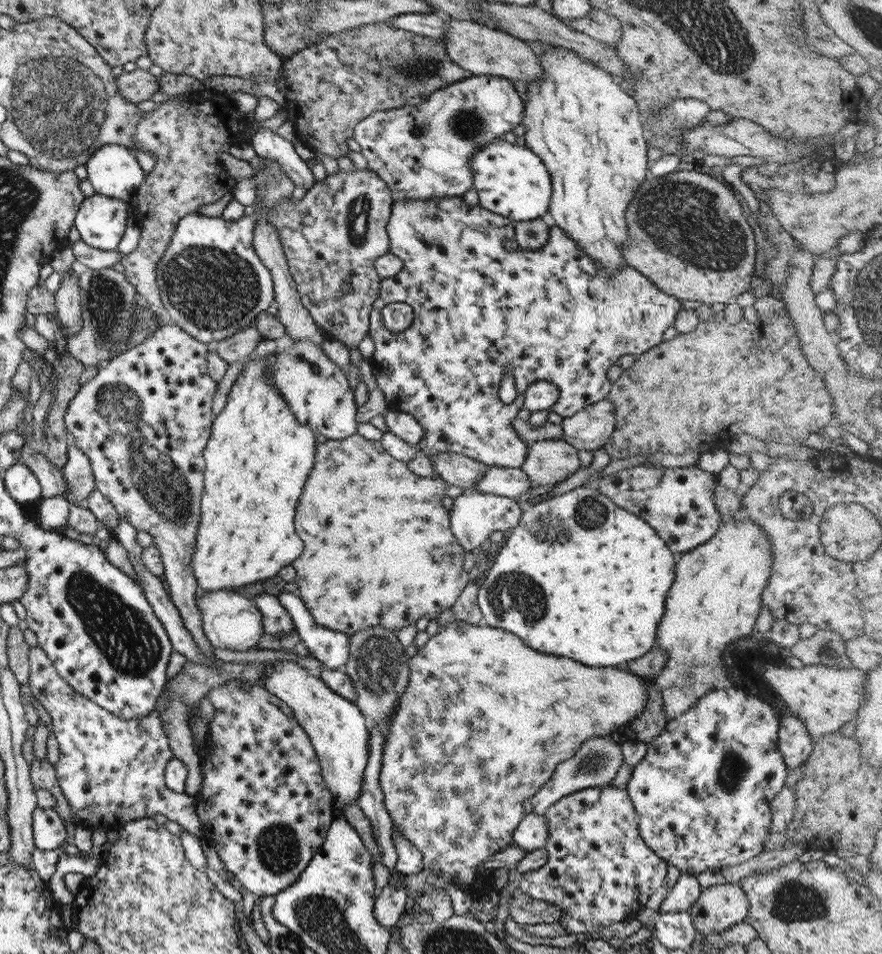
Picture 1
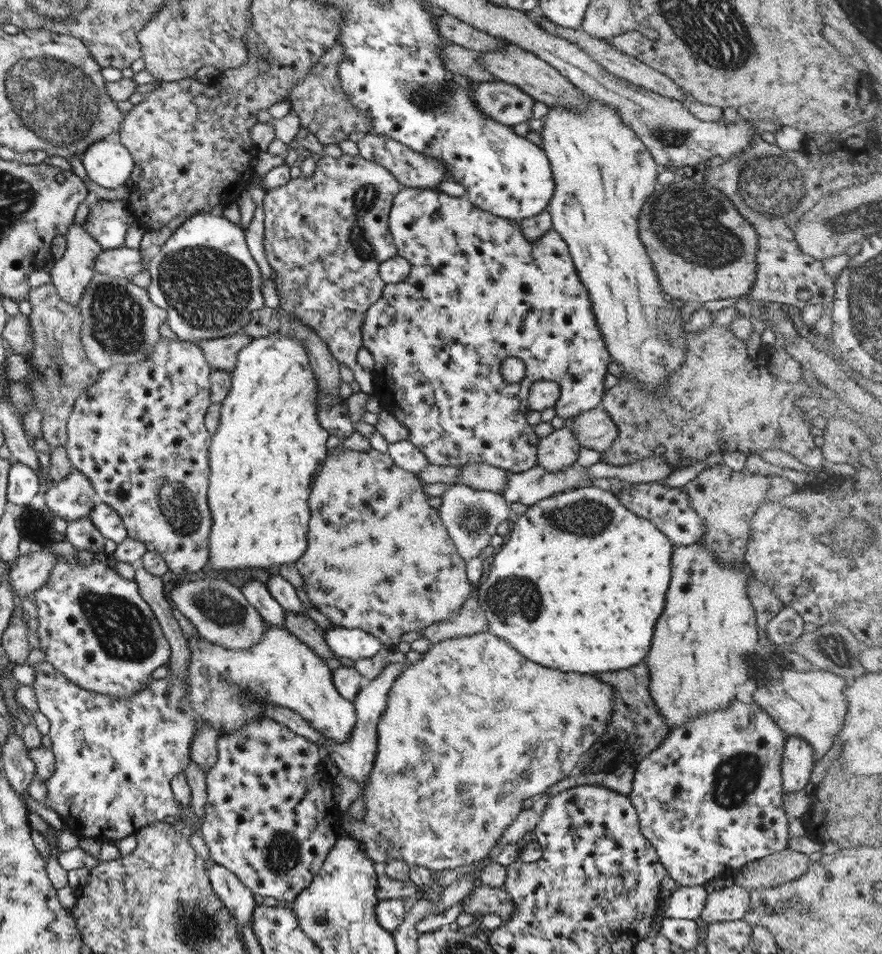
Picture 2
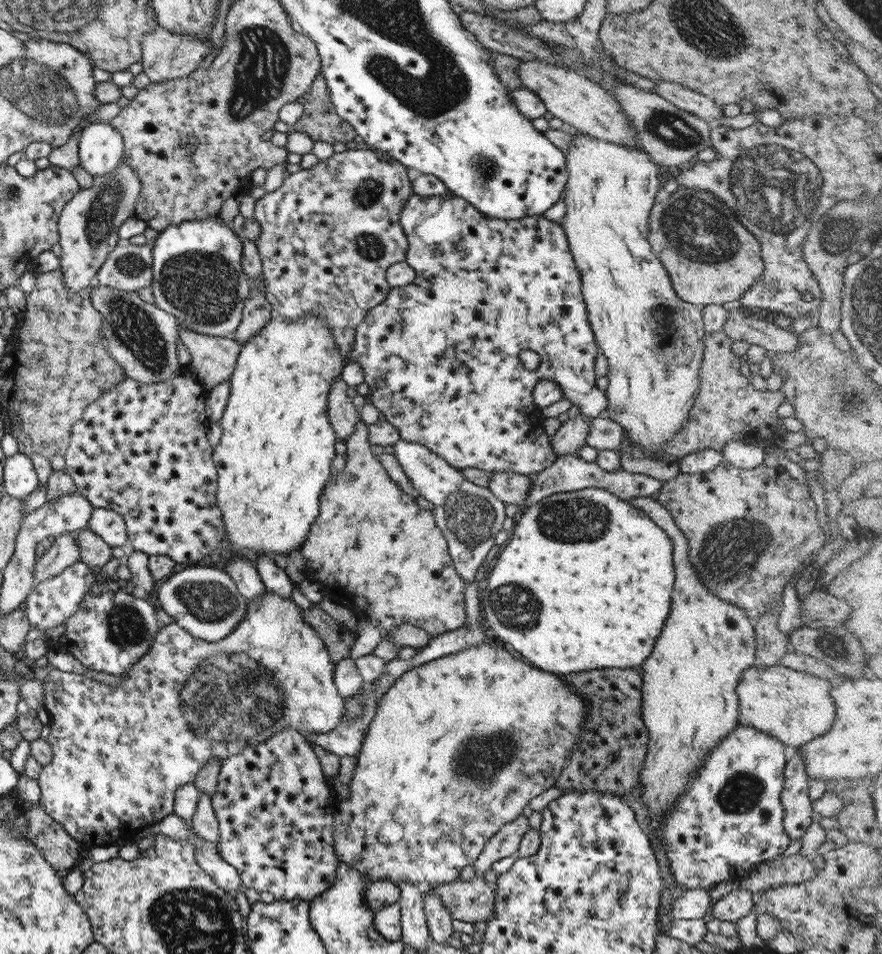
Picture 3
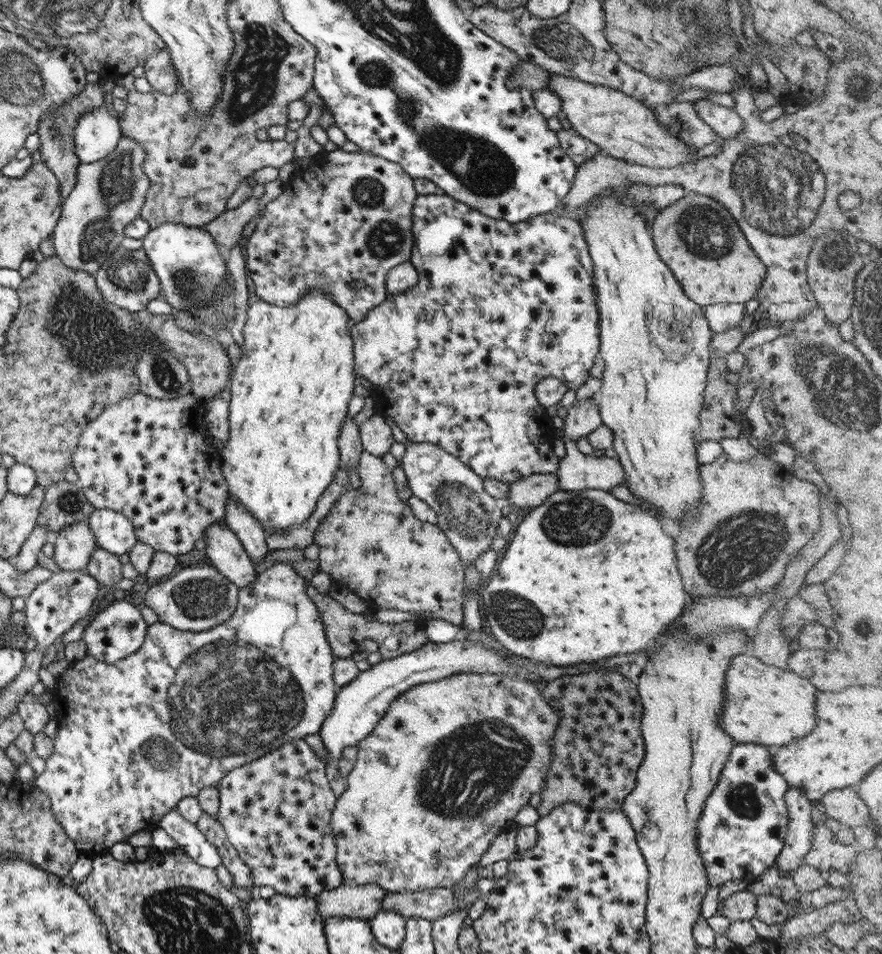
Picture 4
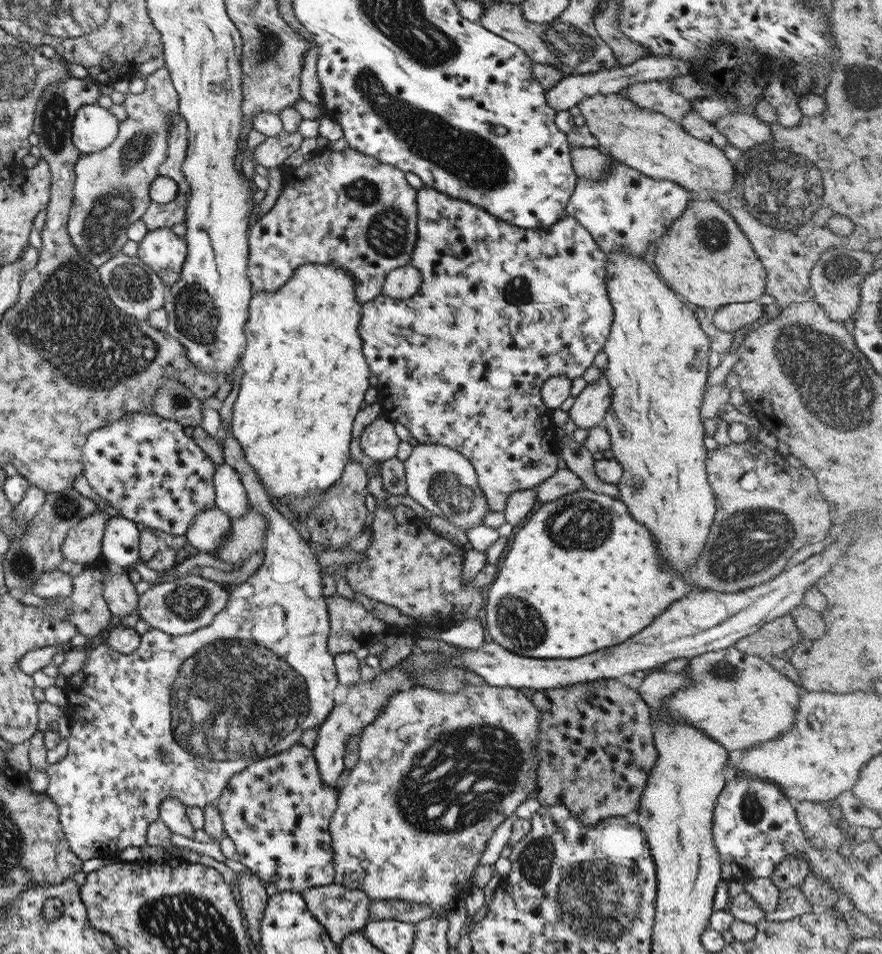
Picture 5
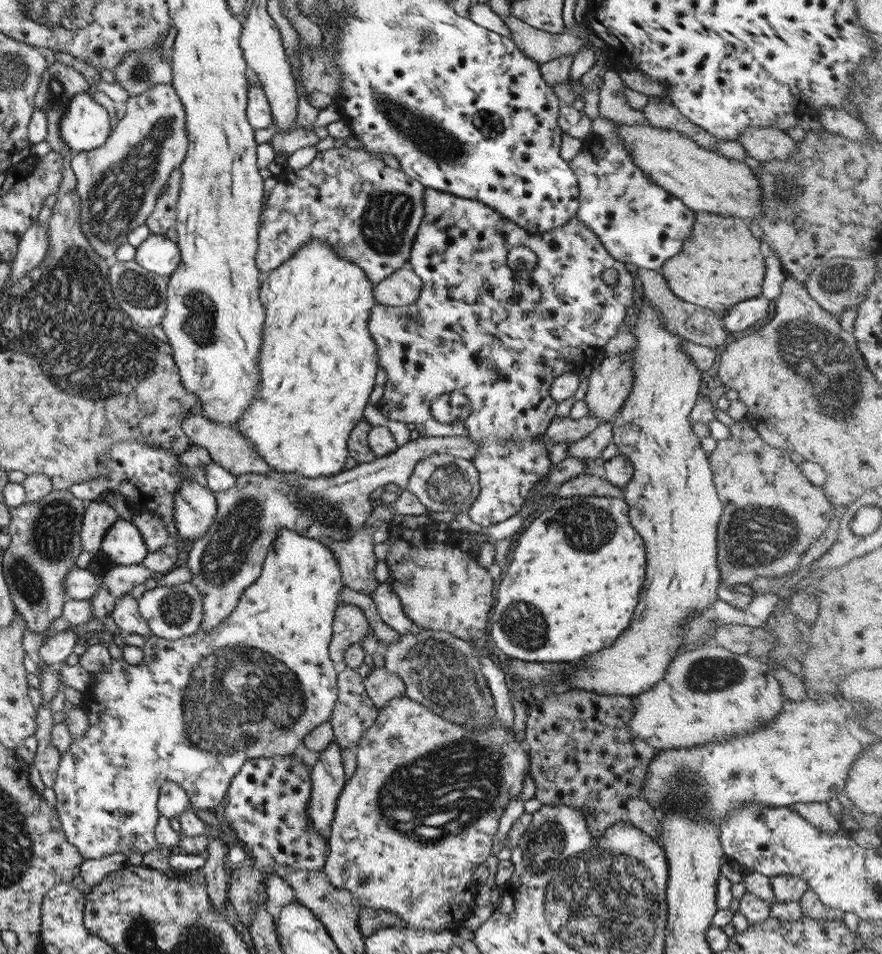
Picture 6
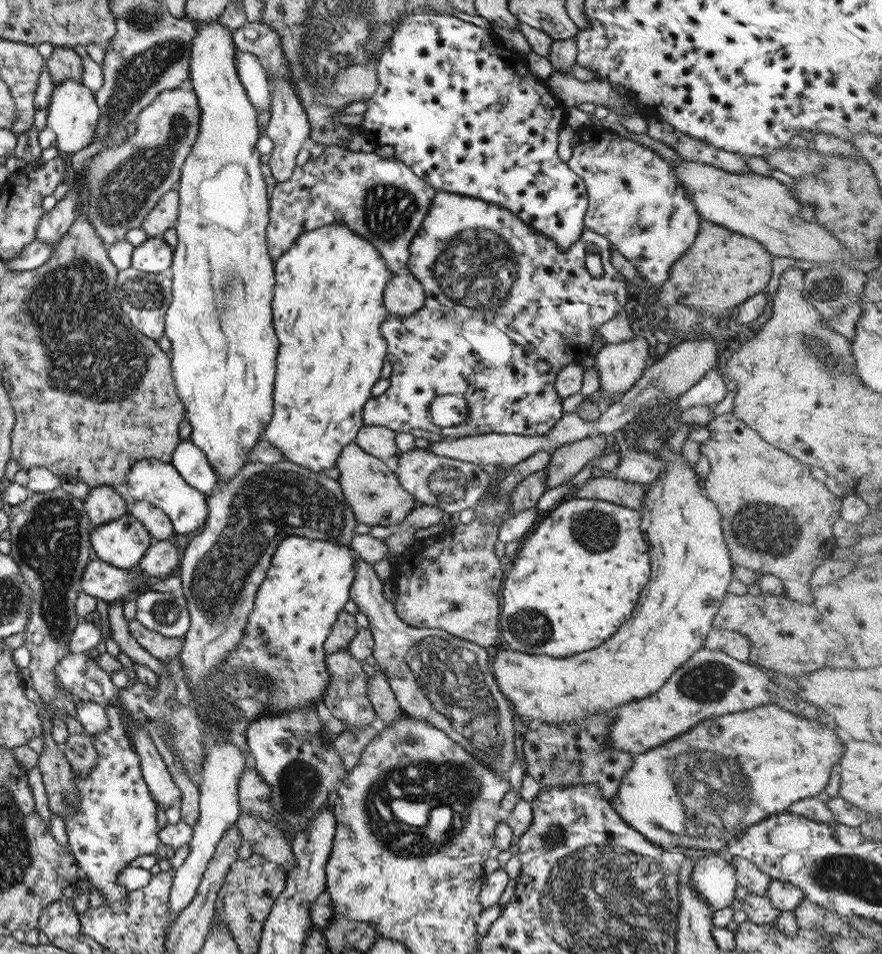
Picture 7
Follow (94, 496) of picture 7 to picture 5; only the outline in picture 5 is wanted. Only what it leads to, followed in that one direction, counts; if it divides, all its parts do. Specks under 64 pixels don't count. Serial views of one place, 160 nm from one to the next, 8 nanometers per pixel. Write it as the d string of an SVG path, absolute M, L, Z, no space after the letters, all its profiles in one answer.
M97 509L74 524L62 542L62 557L74 562L76 568L99 561L100 544L107 519L107 514Z

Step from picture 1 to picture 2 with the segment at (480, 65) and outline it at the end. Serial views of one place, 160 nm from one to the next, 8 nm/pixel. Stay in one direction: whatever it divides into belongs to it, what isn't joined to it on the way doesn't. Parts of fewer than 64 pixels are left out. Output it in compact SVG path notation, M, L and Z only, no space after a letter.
M504 41L504 44L496 50L479 52L480 56L476 61L488 70L495 79L519 87L525 94L528 94L534 101L543 102L546 106L564 106L582 110L586 106L586 98L576 86L573 86L558 70L537 58L533 53L523 50L521 47Z

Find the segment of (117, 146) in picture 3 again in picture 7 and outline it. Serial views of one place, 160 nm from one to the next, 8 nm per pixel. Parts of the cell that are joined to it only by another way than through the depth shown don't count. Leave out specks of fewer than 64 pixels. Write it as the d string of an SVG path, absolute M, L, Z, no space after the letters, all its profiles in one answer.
M67 79L52 88L46 127L55 135L55 148L59 150L59 154L68 157L94 141L99 113L94 94L81 83Z

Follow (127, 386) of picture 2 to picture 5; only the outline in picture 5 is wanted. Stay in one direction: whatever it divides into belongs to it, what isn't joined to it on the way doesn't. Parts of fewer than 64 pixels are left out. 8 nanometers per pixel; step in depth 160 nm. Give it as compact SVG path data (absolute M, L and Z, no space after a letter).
M129 413L129 415L121 417L119 421L112 422L109 426L93 430L84 440L82 456L80 457L82 475L85 477L87 485L97 496L107 500L111 508L119 510L119 514L123 518L133 521L136 525L141 523L145 529L153 528L153 530L167 532L171 536L181 536L187 530L188 524L192 521L195 514L214 504L213 487L215 486L213 485L213 476L216 469L215 463L184 433L184 428L185 426L178 422L157 417L155 414Z

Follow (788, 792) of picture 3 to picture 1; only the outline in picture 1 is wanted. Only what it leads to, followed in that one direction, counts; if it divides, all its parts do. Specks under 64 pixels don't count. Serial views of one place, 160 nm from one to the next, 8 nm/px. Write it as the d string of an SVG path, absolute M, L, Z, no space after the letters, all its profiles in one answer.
M781 716L777 736L779 736L777 750L781 753L787 770L795 771L800 768L807 760L814 745L802 720L793 718L793 716Z

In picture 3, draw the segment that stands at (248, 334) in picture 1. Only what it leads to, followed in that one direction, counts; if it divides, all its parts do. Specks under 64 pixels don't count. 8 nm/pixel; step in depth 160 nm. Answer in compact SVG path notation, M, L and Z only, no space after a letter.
M181 325L177 327L177 335L177 340L189 353L185 364L193 371L199 385L208 390L229 381L241 345L233 339L197 334Z

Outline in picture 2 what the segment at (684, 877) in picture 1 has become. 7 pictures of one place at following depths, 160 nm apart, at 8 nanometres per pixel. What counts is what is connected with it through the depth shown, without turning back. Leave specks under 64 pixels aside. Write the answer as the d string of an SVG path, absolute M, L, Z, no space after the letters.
M705 886L677 887L660 906L662 916L693 920L703 910L708 892Z

